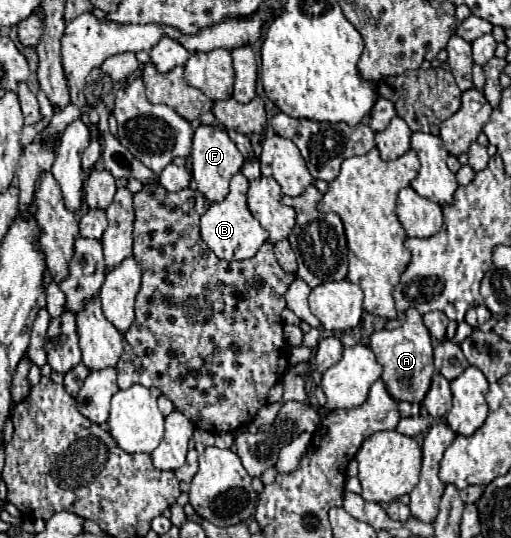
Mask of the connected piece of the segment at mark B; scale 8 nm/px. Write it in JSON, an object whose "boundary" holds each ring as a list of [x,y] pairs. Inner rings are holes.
{"boundary":[[[241,173],[233,175],[227,197],[221,203],[211,203],[207,213],[201,217],[201,239],[219,259],[225,259],[225,261],[251,259],[269,237],[265,235],[265,229],[261,227],[261,223],[247,209],[247,199],[245,199],[247,189],[249,189],[247,177],[243,177]]]}

